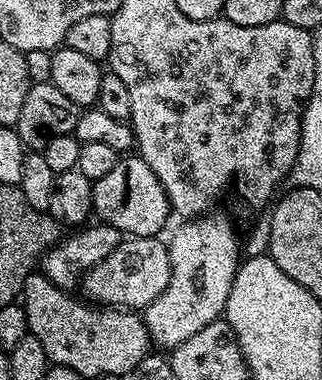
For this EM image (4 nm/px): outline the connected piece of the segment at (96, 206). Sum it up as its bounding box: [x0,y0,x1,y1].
[92,157,170,239]

